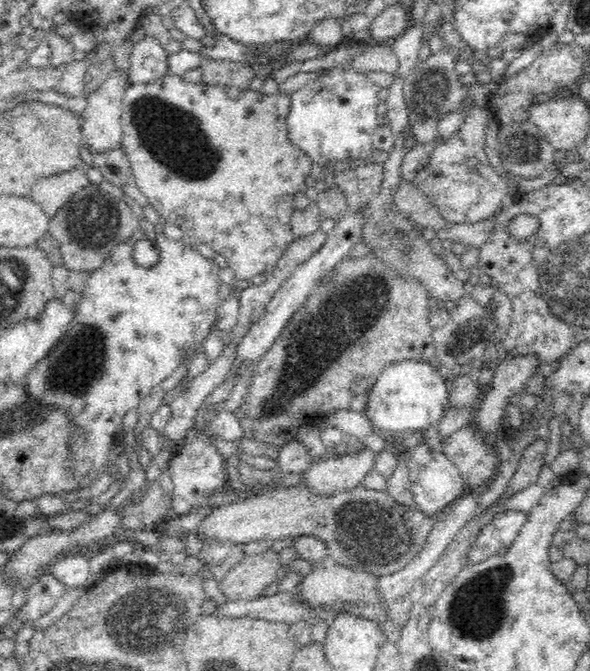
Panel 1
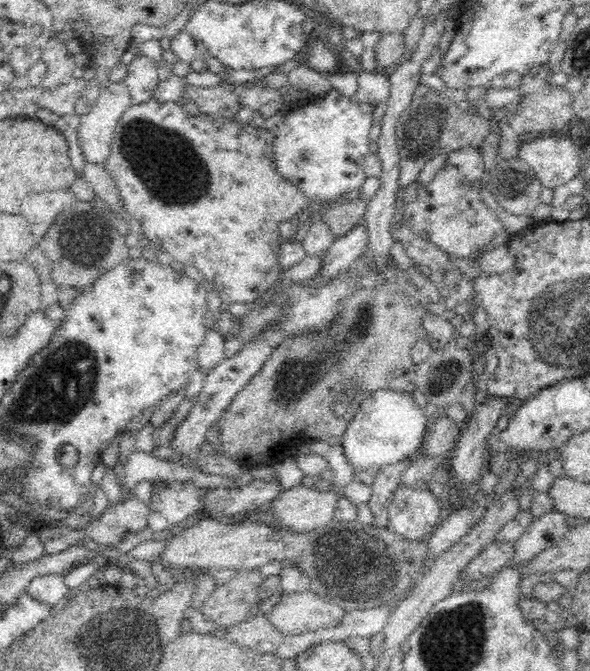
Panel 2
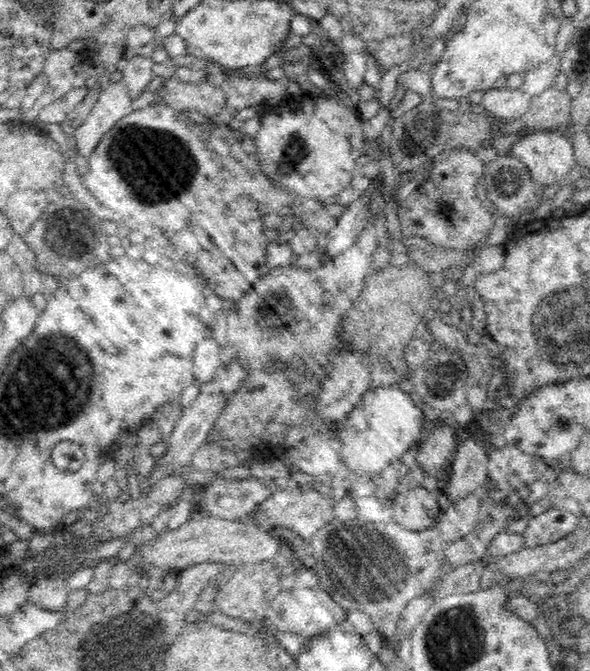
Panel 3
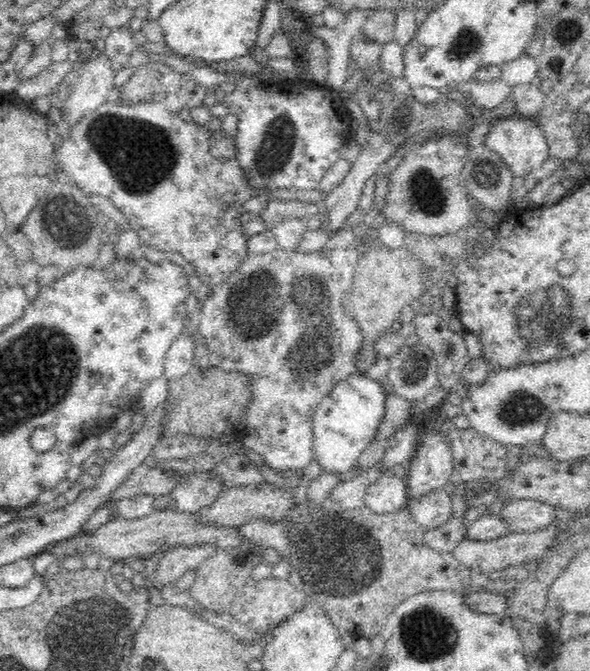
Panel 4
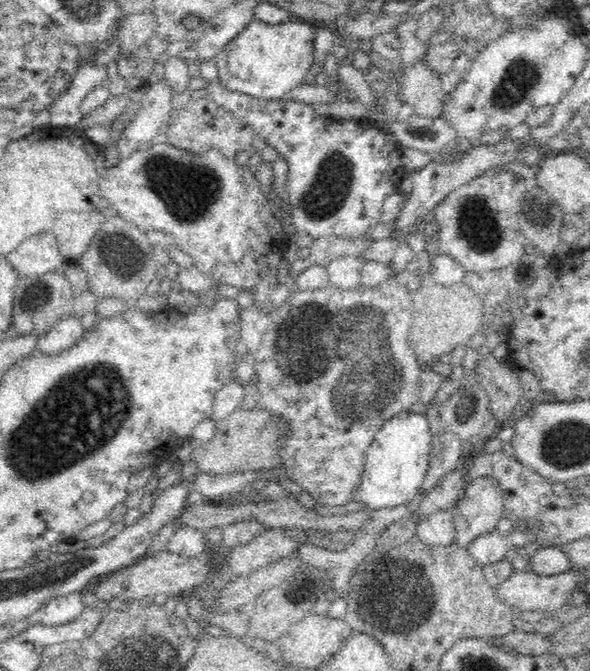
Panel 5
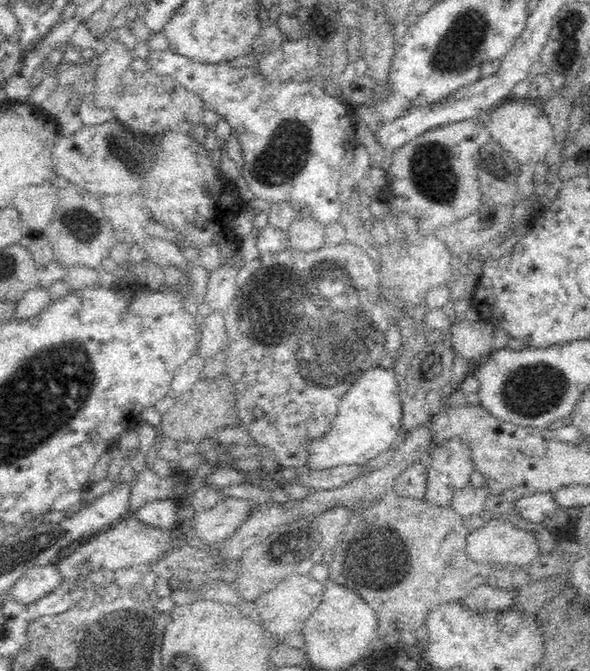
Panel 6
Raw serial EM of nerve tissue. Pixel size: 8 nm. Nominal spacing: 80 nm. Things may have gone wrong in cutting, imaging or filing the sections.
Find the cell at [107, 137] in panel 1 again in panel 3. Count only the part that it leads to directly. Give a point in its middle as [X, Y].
[112, 106]

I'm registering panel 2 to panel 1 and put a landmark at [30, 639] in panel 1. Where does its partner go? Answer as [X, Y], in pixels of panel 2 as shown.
[5, 656]

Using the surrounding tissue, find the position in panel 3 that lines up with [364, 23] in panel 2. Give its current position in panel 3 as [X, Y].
[362, 29]

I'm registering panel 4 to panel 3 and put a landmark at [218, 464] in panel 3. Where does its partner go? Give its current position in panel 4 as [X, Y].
[188, 452]

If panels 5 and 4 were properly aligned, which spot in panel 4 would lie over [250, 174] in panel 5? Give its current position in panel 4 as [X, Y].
[194, 140]

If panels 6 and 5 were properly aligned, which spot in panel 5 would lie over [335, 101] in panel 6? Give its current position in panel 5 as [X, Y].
[378, 144]

